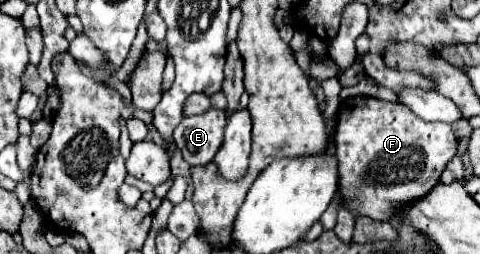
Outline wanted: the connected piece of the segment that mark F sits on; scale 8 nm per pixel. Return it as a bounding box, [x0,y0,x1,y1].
[336,97,458,221]

